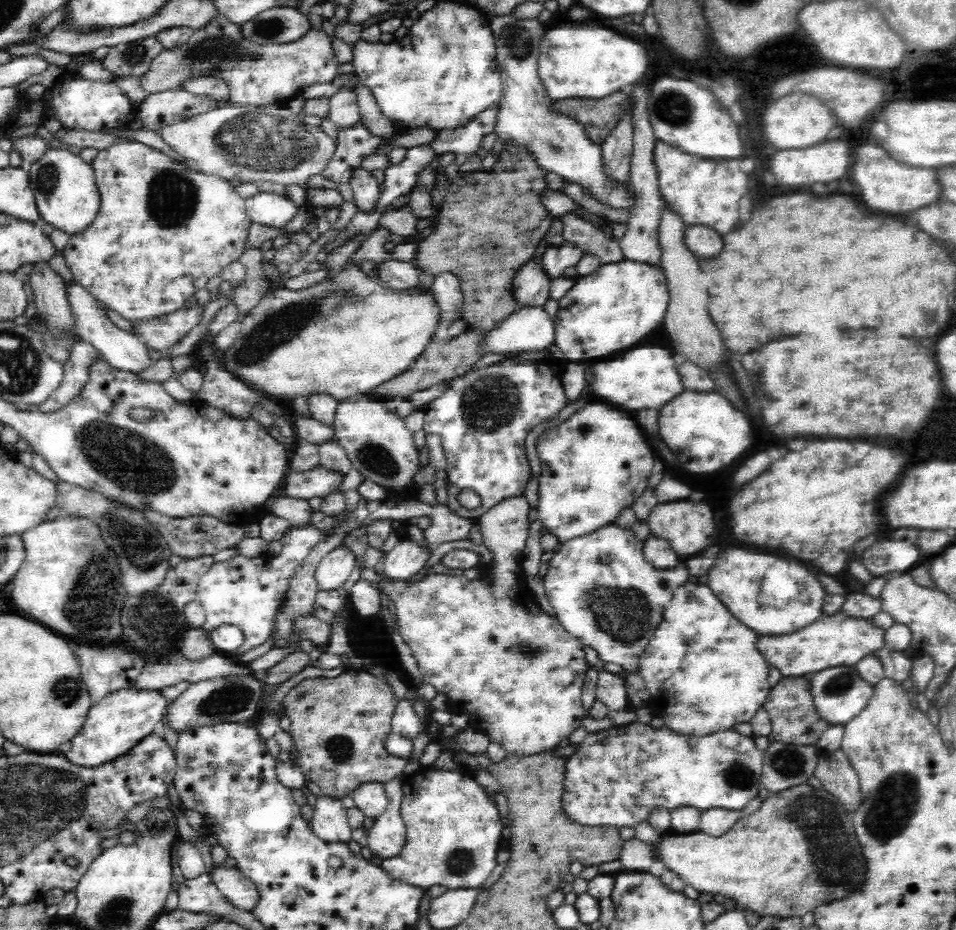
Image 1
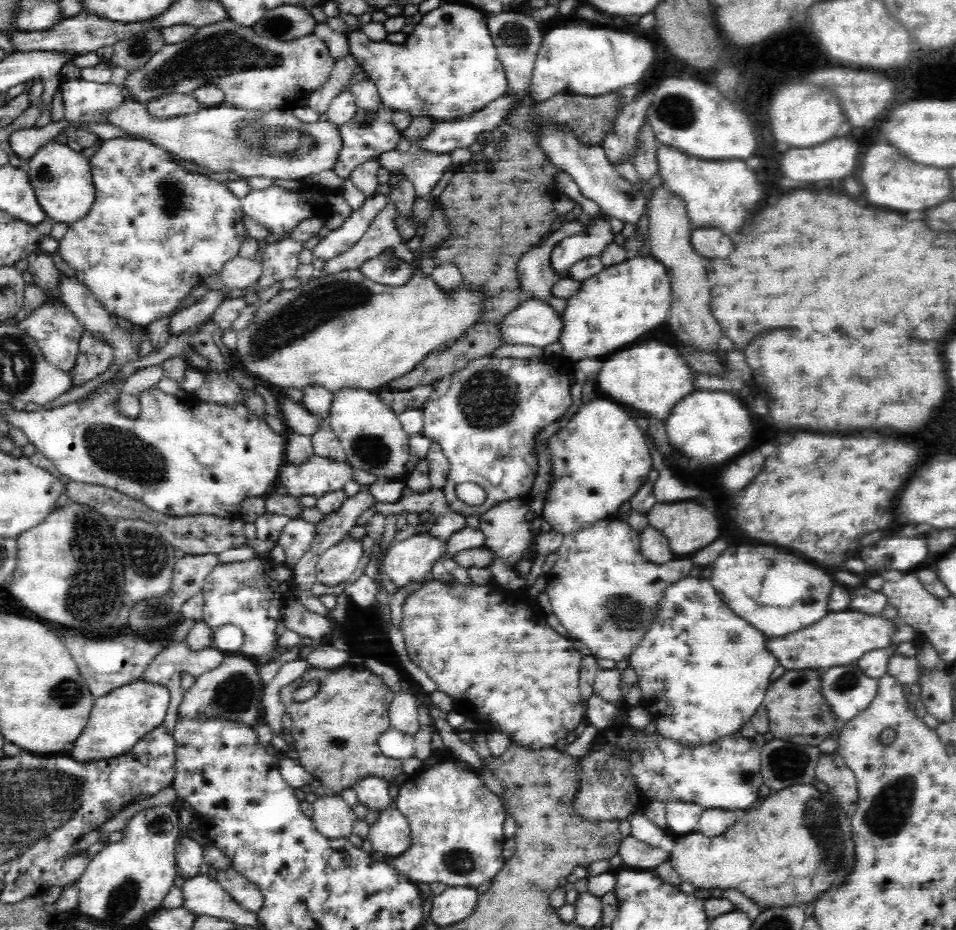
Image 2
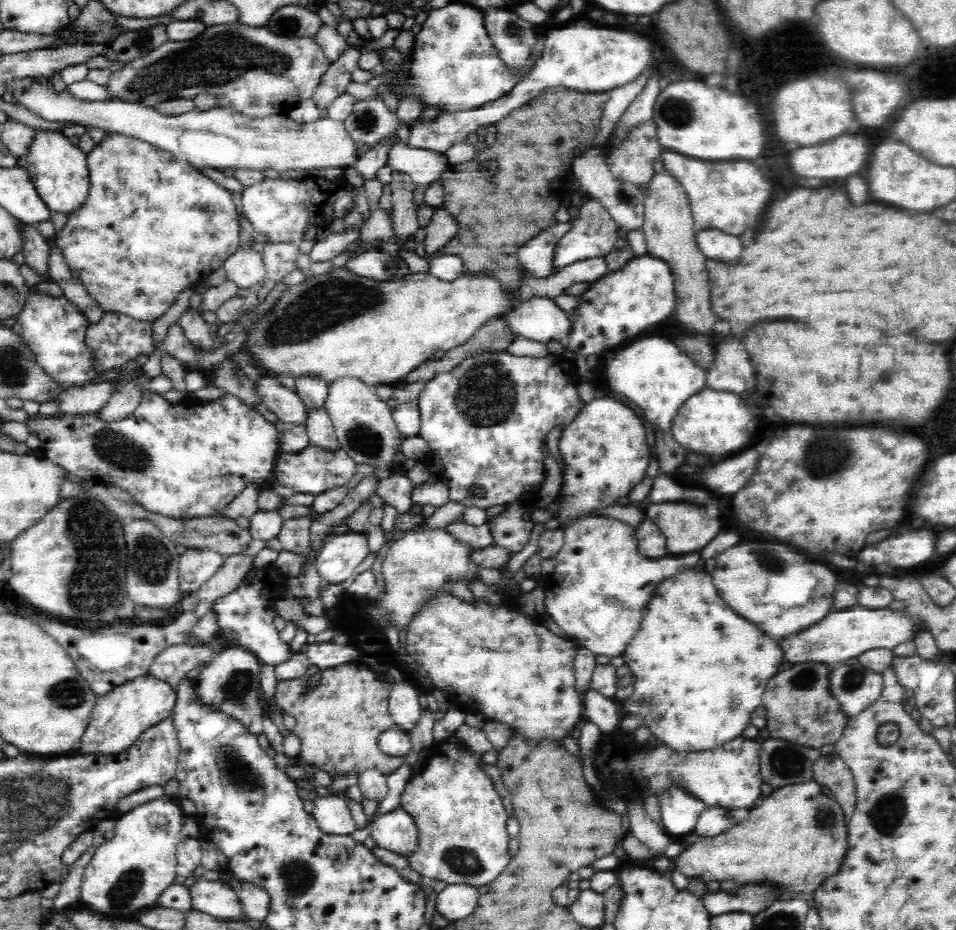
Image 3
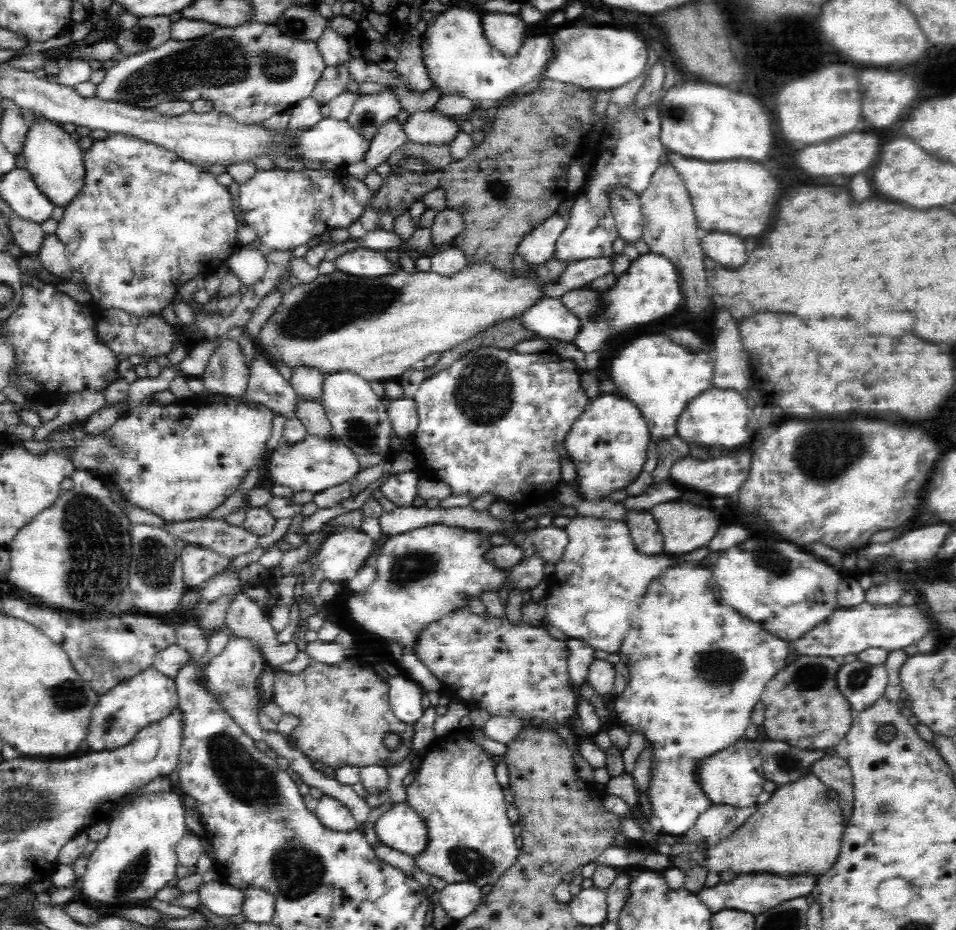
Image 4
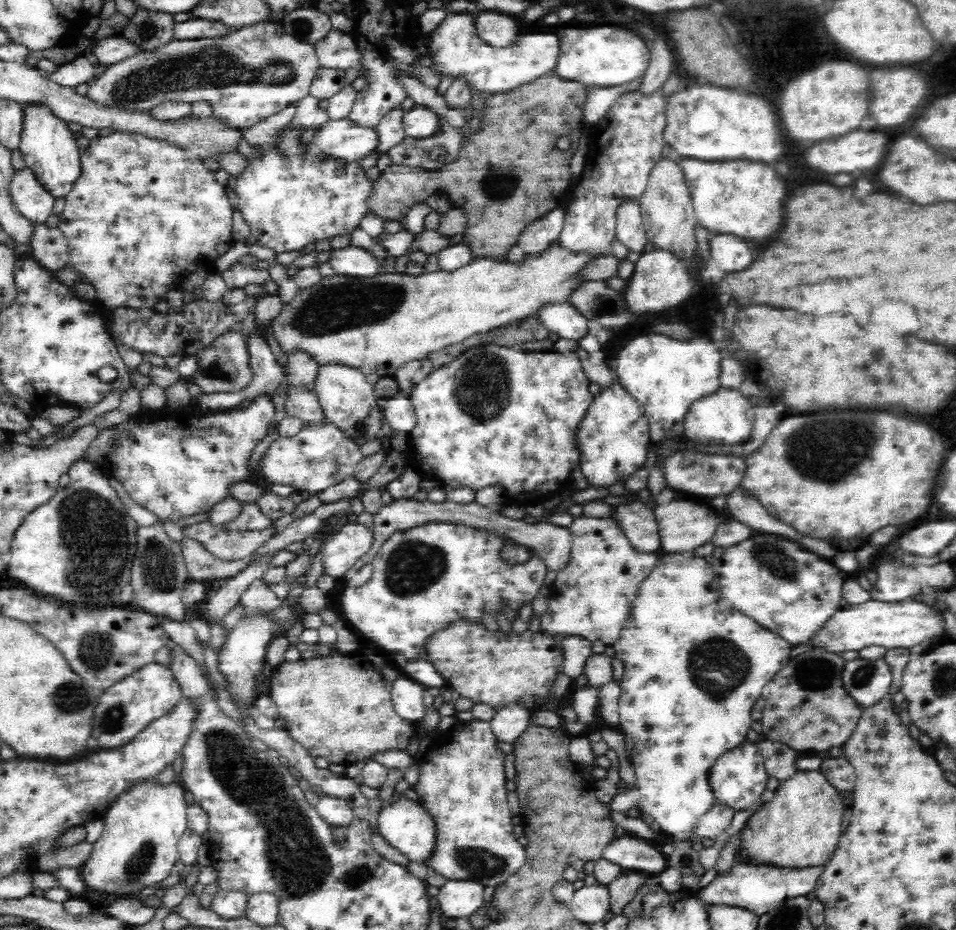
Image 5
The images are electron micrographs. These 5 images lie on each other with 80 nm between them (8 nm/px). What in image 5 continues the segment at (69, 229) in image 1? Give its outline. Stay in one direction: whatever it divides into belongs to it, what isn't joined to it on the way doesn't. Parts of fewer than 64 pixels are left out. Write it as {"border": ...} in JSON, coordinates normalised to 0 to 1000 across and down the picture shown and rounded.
{"border":[[[47,113],[24,114],[24,141],[20,161],[24,167],[26,178],[33,183],[40,196],[54,209],[56,215],[68,215],[77,195],[85,188],[85,168],[78,148],[70,132],[55,125]]]}

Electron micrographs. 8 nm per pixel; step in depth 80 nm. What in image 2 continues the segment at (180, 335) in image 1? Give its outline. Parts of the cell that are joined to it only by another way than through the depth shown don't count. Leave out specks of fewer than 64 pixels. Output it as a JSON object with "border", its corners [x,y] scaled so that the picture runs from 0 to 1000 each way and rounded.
{"border":[[[217,312],[205,326],[191,330],[176,340],[176,363],[188,361],[192,356],[213,346],[233,324],[231,312]]]}

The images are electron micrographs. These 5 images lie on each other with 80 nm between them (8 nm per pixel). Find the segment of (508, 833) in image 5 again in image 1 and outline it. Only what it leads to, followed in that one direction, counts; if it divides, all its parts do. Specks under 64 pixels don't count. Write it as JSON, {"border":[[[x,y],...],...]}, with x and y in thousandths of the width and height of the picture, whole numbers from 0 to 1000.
{"border":[[[486,826],[475,830],[446,830],[434,834],[423,843],[423,860],[419,861],[419,878],[425,891],[425,906],[416,920],[401,925],[399,932],[409,943],[425,951],[445,957],[455,951],[469,956],[499,956],[507,951],[508,944],[519,931],[519,918],[524,909],[525,884],[518,860],[513,860],[504,845],[496,841],[492,830]]]}

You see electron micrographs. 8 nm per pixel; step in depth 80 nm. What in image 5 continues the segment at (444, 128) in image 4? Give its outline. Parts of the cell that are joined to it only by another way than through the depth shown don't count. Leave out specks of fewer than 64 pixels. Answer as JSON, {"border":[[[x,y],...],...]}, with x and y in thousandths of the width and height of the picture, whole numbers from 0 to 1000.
{"border":[[[433,113],[426,123],[422,123],[422,137],[425,147],[434,151],[448,151],[464,140],[460,125],[440,113]]]}

